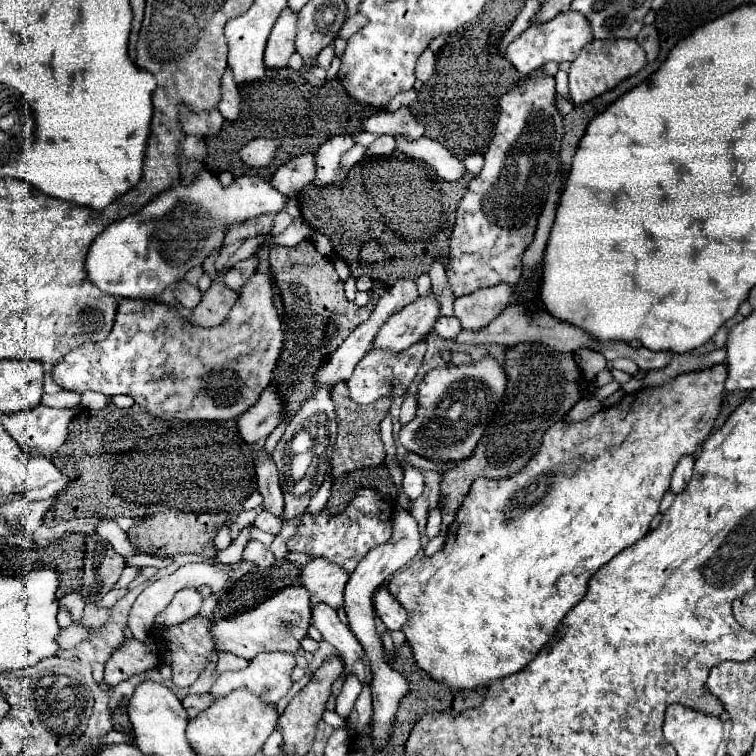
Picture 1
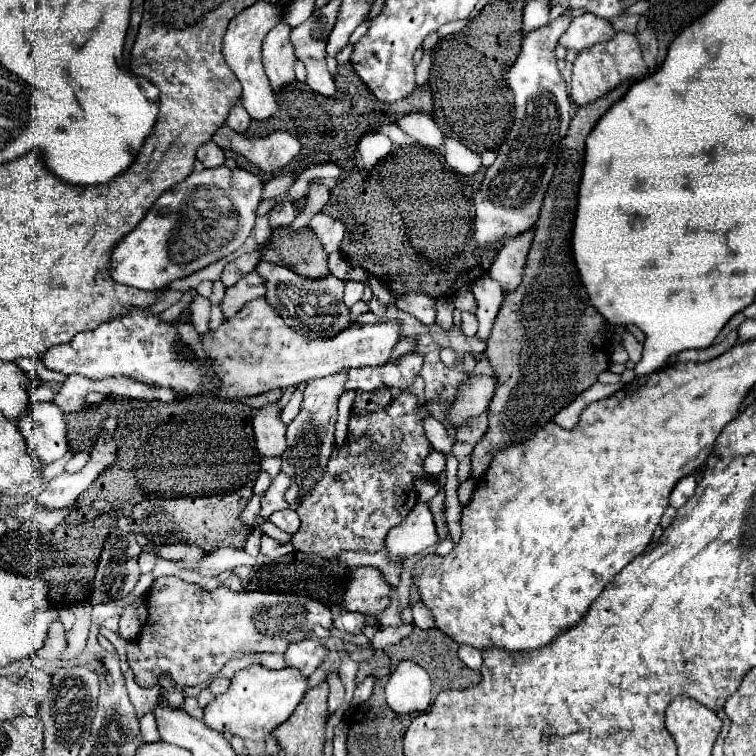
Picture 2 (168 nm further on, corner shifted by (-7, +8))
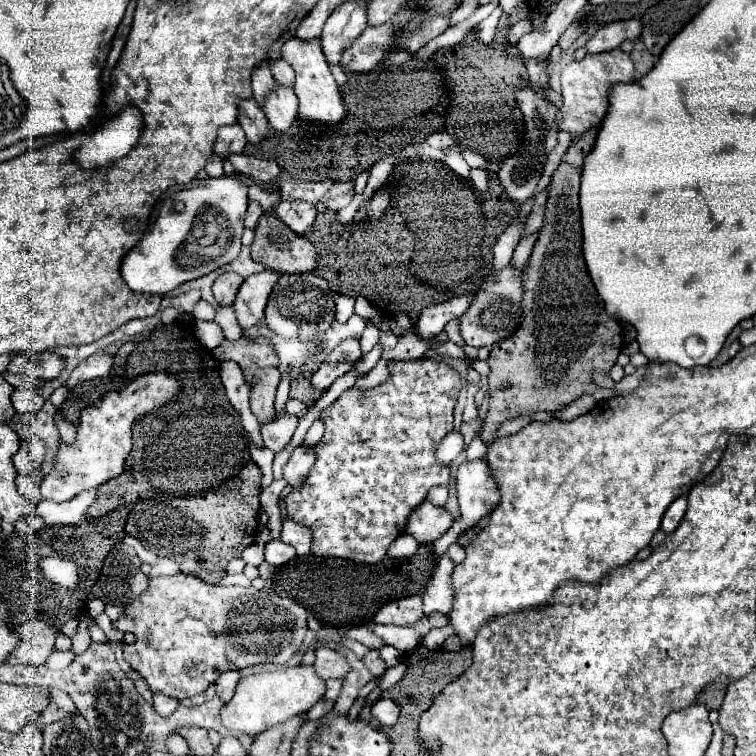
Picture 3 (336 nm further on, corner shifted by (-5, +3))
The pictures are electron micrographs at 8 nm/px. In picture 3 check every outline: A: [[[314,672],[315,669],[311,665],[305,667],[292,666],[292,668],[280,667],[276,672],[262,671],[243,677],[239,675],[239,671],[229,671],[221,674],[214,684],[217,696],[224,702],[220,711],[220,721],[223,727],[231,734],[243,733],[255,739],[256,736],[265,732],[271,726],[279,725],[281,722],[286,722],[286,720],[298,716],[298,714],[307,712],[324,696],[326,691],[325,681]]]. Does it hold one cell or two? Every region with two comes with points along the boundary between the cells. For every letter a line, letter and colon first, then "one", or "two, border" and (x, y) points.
A: two, border (241, 676), (238, 679), (233, 695), (224, 703)

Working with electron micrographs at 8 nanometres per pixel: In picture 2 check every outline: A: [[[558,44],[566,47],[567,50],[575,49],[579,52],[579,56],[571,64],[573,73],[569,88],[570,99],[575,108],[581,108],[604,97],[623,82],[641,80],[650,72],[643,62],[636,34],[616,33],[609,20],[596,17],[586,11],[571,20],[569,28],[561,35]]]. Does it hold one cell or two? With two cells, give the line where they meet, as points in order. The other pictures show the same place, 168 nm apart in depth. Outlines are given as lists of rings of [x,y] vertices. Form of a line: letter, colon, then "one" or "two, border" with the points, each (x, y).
A: two, border (616, 34), (608, 40), (593, 44), (579, 52)

